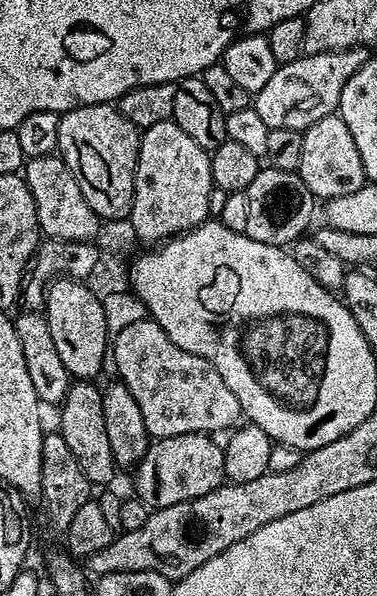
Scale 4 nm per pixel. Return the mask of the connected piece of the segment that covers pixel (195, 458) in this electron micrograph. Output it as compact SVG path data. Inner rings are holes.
M185 433L177 437L165 437L154 440L148 446L142 459L134 464L134 494L149 509L181 505L181 501L192 503L197 497L205 497L205 493L213 493L224 486L225 457L223 448L207 433Z

